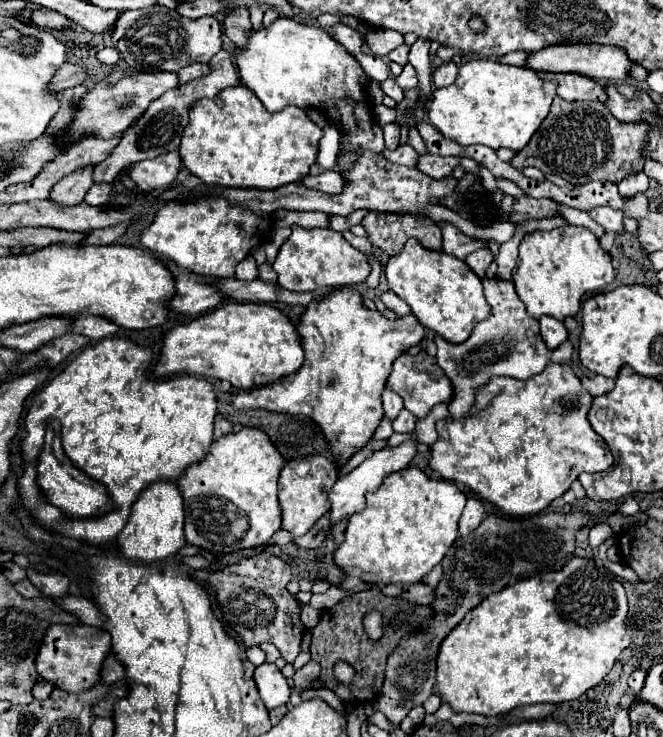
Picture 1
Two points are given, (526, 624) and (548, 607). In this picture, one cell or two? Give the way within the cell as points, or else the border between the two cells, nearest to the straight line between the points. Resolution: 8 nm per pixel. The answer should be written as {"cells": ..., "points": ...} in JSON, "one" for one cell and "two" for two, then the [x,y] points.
{"cells":"one","points":[[537,616]]}

